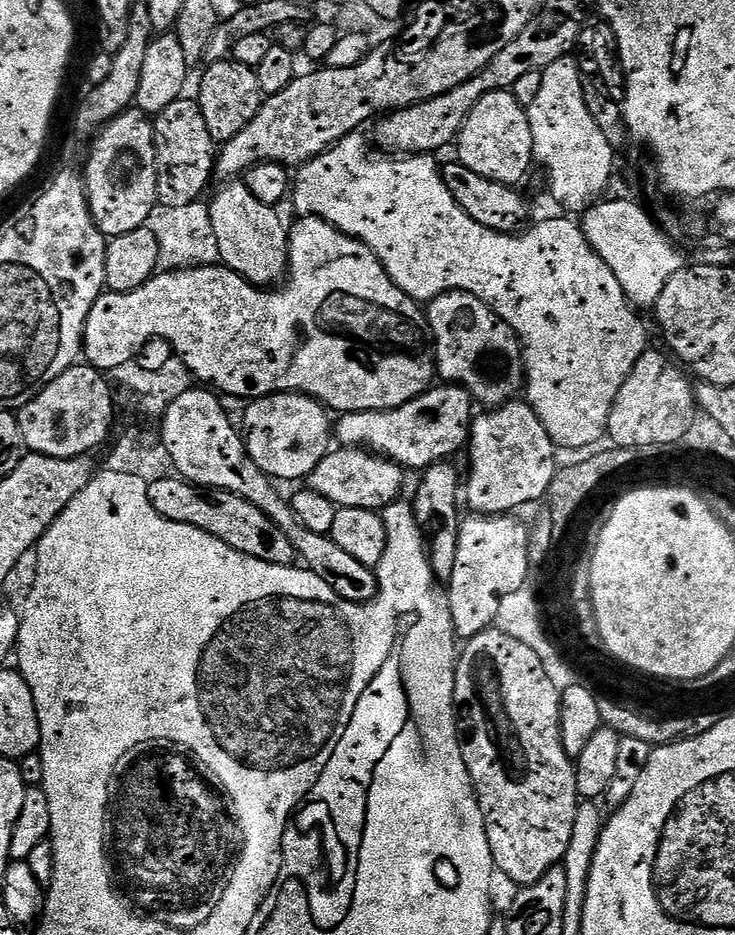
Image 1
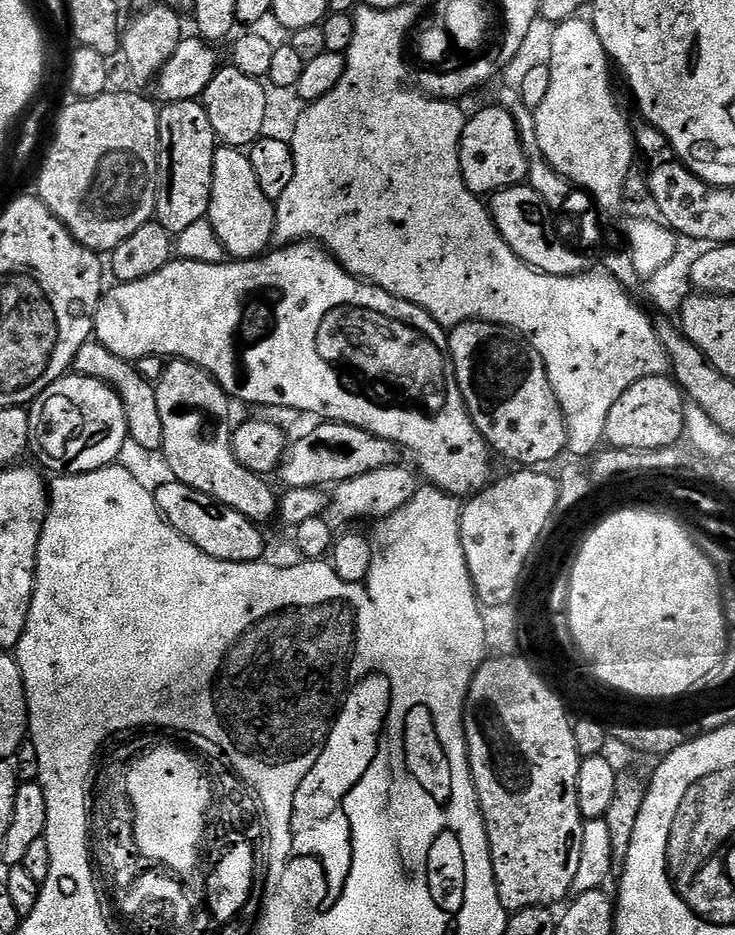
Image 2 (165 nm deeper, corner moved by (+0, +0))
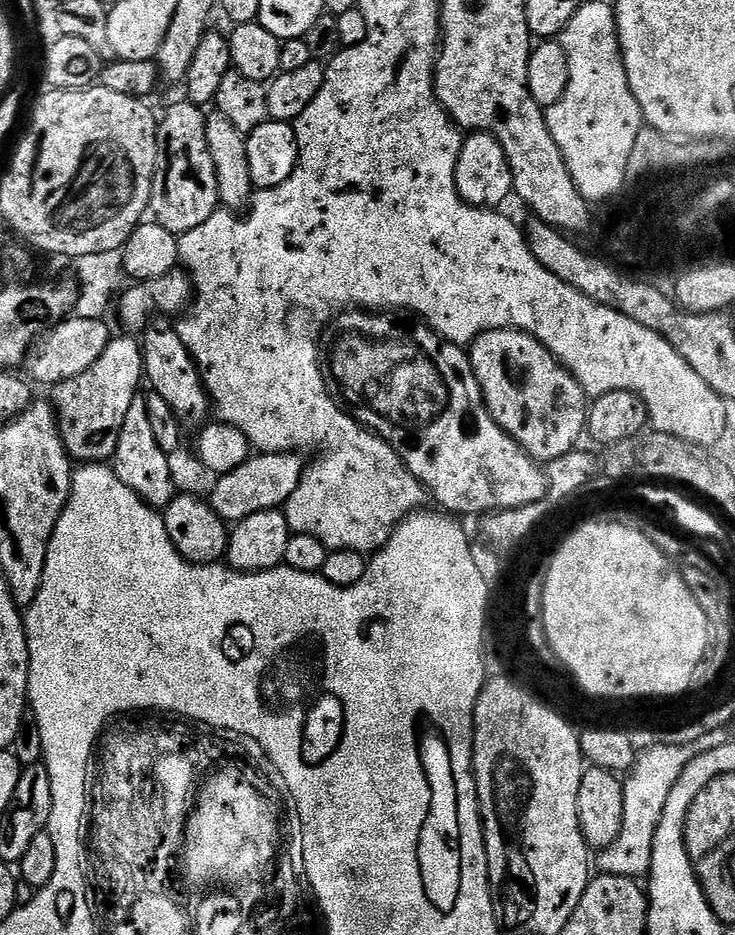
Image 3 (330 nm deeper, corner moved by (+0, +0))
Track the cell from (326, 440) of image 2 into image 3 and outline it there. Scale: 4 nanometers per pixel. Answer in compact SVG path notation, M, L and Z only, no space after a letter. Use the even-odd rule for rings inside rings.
M265 452L249 456L238 470L230 470L225 476L219 477L217 486L211 494L212 509L225 522L237 522L249 518L258 511L267 508L279 509L298 490L298 482L304 476L306 460L303 455L295 452Z

